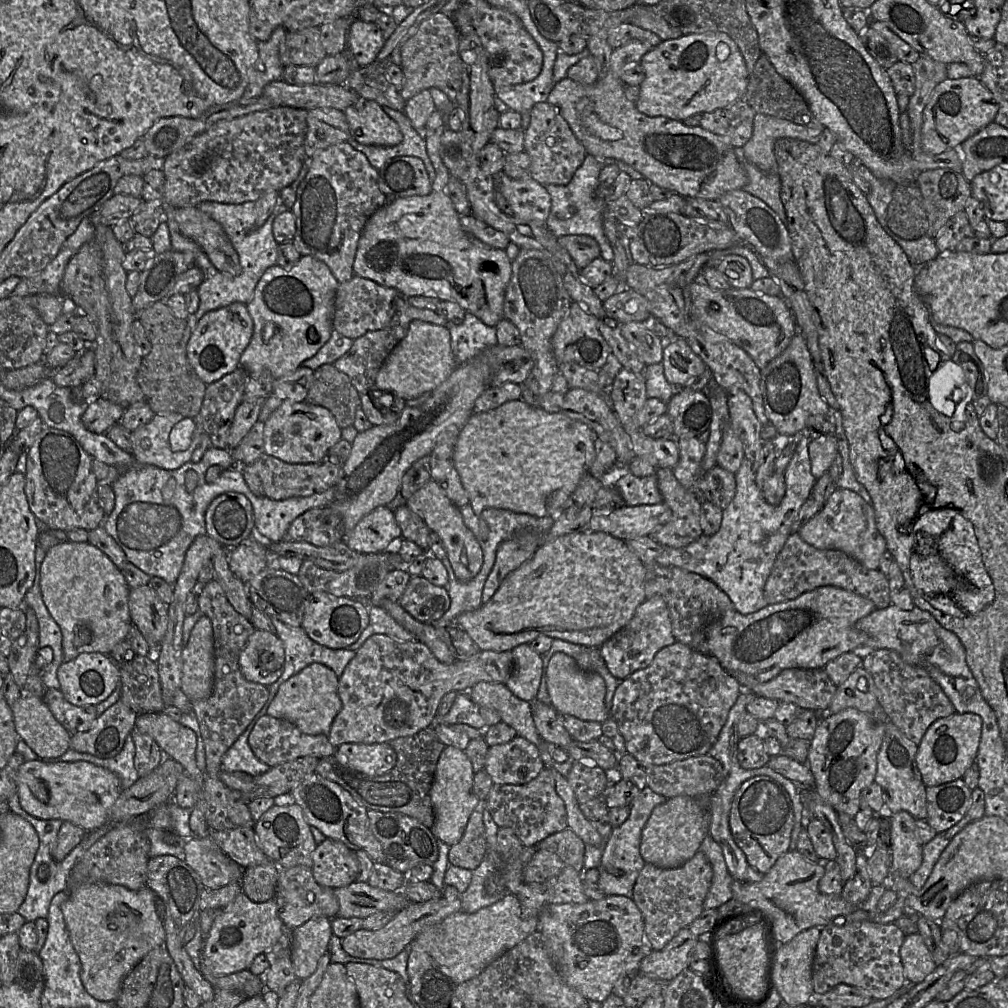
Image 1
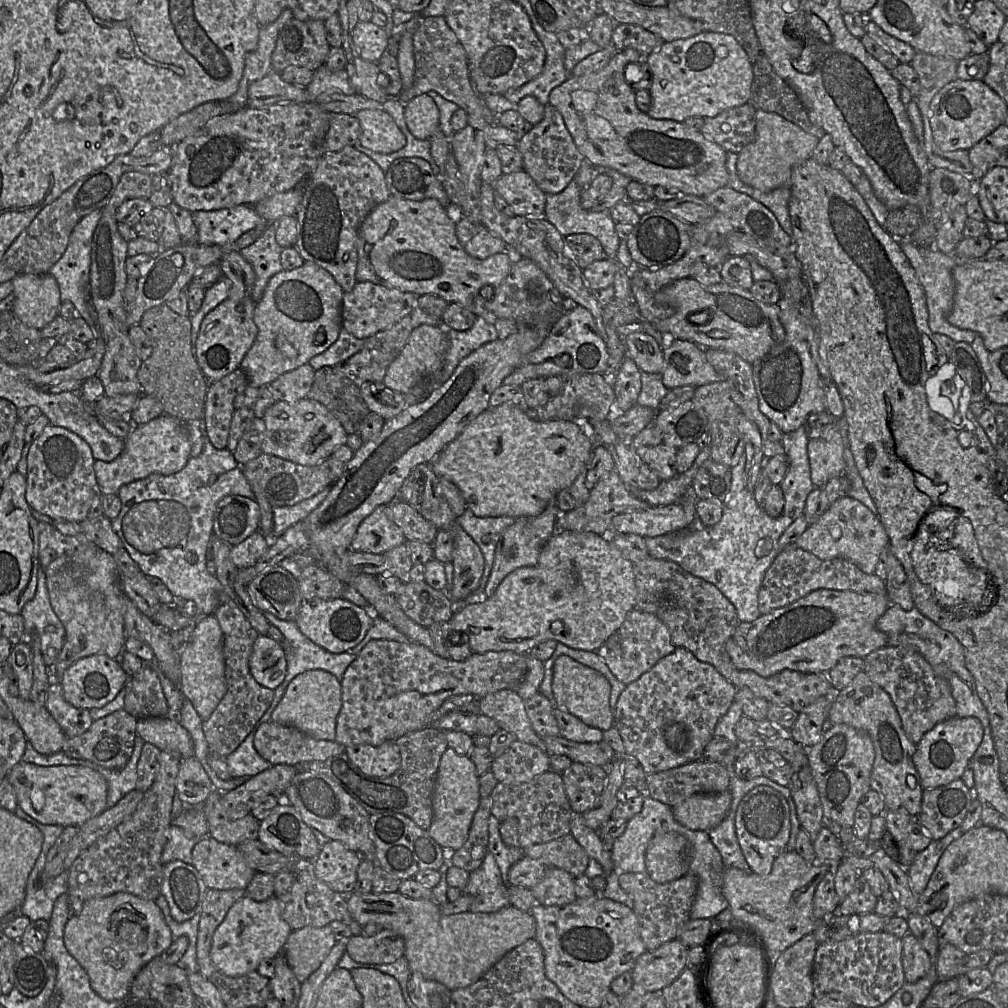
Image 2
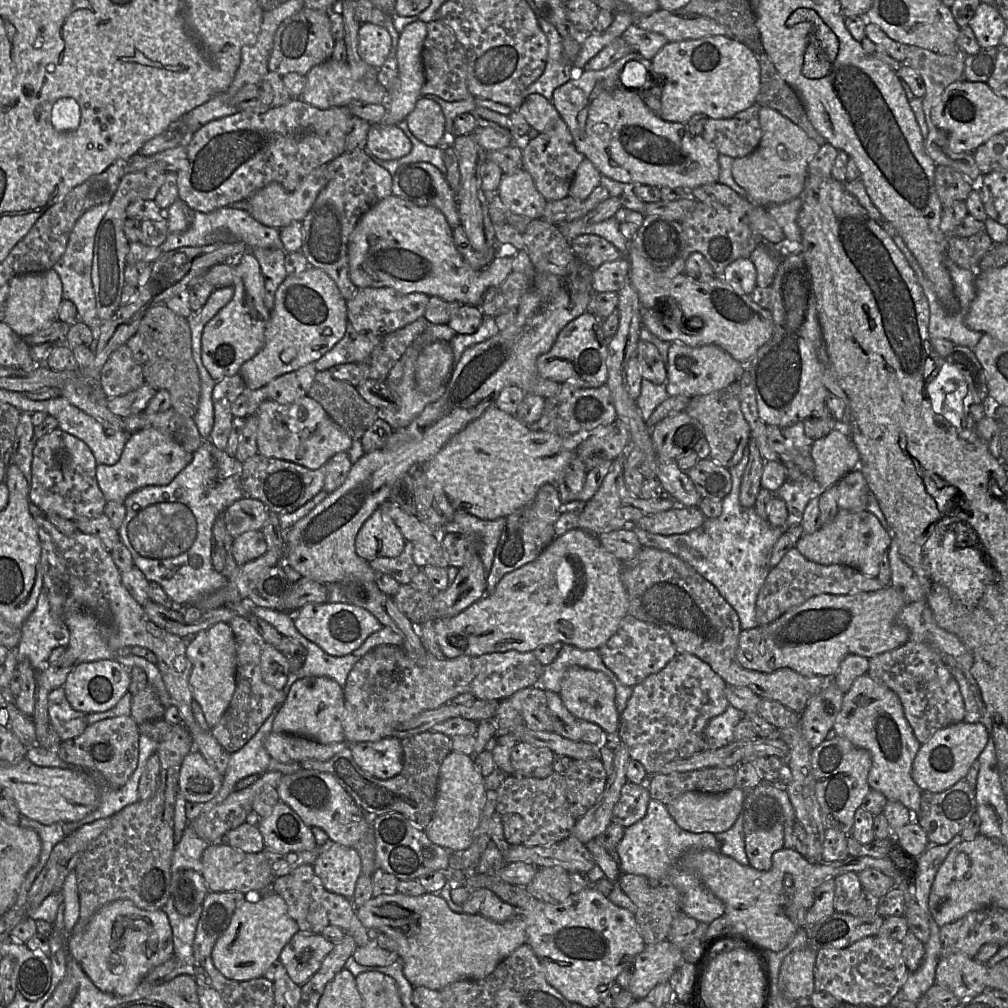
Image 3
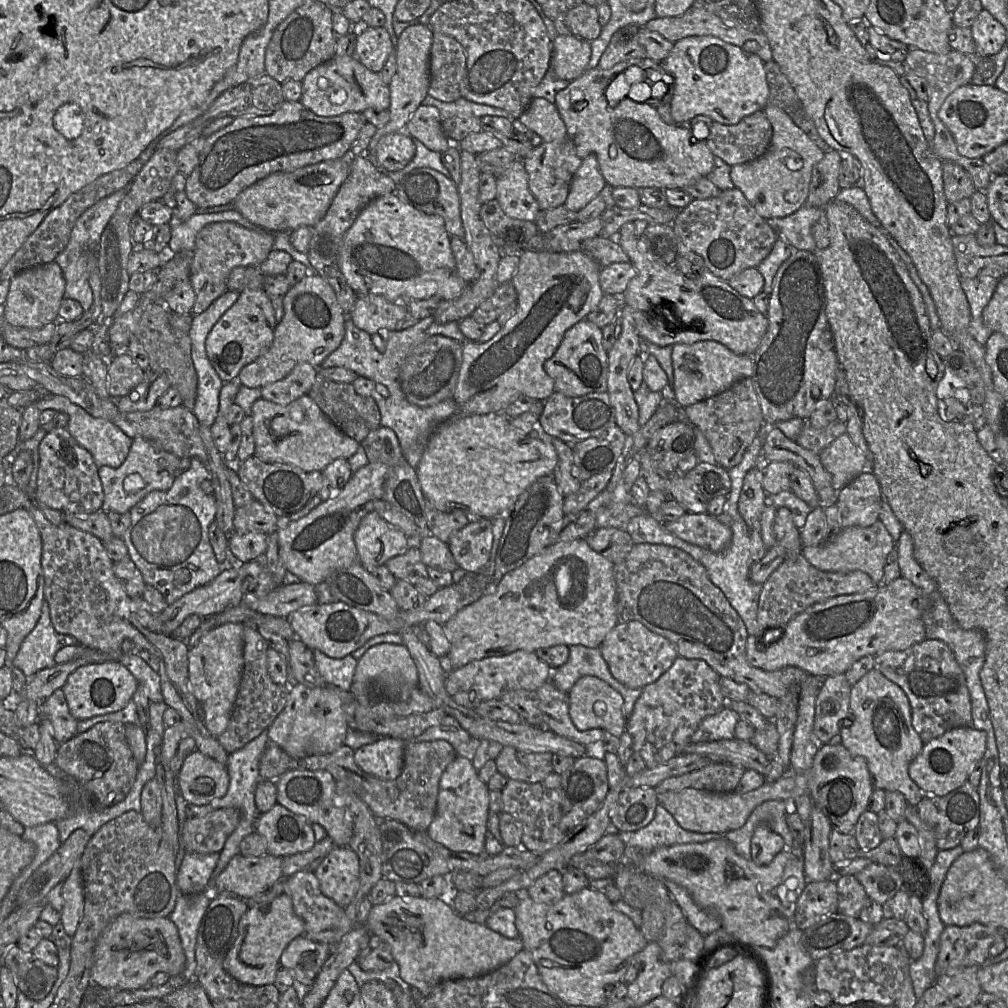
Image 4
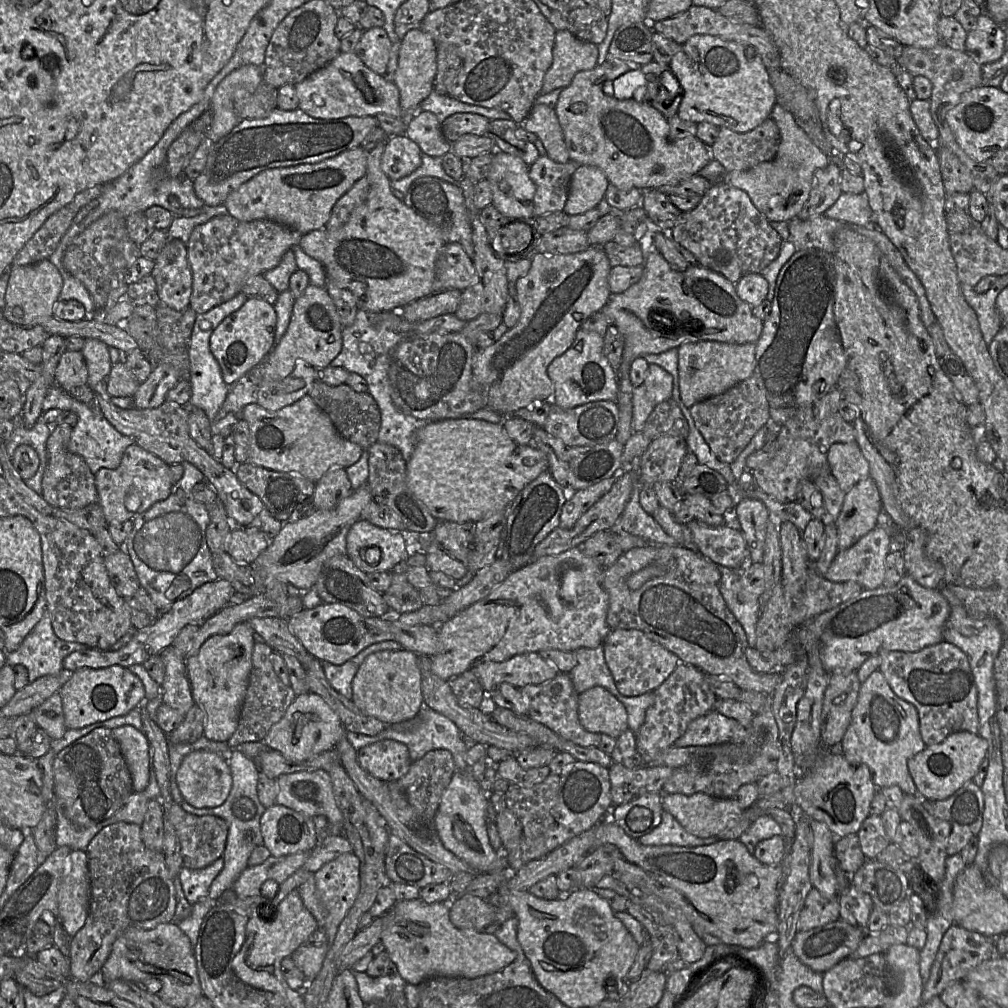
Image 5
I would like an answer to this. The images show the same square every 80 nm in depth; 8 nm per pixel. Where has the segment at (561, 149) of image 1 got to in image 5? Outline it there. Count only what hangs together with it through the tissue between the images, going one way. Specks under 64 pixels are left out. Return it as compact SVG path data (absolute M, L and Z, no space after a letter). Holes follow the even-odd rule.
M540 155L529 166L529 176L535 185L534 216L564 211L572 176L579 164L569 160L558 163L548 155Z

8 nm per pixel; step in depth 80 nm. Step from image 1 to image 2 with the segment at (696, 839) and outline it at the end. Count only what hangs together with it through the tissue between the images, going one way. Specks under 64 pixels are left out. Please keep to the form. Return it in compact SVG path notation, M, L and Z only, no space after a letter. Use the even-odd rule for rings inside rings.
M658 829L650 840L645 854L647 874L664 884L689 872L689 843L681 834Z

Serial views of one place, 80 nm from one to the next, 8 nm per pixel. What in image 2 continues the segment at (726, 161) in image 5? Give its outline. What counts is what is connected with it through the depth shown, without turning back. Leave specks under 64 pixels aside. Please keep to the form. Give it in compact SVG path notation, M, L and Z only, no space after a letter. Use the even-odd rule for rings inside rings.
M749 103L721 112L712 118L704 118L702 135L719 145L726 152L739 153L755 139L757 110Z

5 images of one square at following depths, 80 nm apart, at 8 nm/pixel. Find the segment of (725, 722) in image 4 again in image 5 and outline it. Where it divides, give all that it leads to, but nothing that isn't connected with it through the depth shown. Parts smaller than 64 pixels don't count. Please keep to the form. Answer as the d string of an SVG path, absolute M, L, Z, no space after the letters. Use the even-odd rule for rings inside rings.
M712 709L691 721L686 732L671 747L707 746L732 742L732 729L737 720Z

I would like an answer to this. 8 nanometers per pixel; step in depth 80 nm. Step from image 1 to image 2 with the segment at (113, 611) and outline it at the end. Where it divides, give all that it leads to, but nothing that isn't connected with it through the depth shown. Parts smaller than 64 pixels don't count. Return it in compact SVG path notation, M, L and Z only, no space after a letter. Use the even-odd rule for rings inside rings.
M91 543L78 548L72 555L63 555L53 560L45 570L45 576L51 606L65 628L63 648L55 662L47 667L50 684L61 683L64 672L81 658L103 654L118 659L126 641L124 634L126 595L121 588L121 574L113 555Z

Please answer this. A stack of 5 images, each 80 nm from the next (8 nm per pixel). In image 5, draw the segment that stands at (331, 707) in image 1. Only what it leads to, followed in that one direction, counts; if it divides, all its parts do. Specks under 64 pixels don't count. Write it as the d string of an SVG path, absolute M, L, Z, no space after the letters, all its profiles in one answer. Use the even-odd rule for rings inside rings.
M318 694L297 695L285 715L275 723L264 738L264 743L292 761L305 761L336 746L347 732L339 715Z

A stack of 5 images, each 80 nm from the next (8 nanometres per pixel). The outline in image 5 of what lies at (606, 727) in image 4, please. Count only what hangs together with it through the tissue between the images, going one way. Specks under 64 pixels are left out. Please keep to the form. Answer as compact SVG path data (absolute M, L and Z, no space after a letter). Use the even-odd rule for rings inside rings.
M594 686L579 694L578 716L583 728L589 732L618 738L628 729L625 705L601 686Z

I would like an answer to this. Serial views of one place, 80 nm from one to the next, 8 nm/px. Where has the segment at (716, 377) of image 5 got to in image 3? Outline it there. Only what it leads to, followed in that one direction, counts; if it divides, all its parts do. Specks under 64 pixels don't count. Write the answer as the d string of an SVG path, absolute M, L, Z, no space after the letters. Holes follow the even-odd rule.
M672 342L668 350L666 391L669 396L682 395L690 399L707 395L739 380L745 368L743 363L716 345L692 347L682 342Z

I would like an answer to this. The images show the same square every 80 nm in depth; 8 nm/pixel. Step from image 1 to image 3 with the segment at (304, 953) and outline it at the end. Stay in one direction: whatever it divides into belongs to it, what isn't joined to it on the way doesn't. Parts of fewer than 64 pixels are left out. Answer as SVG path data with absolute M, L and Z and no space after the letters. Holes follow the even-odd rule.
M300 930L285 945L279 960L291 980L302 987L320 969L334 946L321 933L314 934Z

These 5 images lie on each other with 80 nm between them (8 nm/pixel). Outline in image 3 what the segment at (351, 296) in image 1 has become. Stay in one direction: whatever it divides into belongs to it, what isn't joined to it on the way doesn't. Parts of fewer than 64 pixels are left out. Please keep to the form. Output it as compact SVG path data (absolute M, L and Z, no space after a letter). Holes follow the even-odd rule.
M358 288L346 302L347 319L358 333L383 336L424 316L429 298L423 293L402 294L393 288Z

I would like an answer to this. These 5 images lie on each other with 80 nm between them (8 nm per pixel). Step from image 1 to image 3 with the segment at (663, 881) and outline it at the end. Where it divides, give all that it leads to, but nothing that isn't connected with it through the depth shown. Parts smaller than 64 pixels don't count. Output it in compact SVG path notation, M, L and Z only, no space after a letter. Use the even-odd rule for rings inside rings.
M621 874L619 884L622 891L636 905L636 921L646 945L667 940L673 920L681 911L681 893L673 885L652 886L650 880L641 875Z

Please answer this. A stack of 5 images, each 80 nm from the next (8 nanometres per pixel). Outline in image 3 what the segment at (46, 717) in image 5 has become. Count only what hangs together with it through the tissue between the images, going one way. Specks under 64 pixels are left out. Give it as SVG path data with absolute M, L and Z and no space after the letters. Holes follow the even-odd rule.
M63 686L49 692L48 713L50 723L62 741L78 737L88 727L87 714L71 707Z

